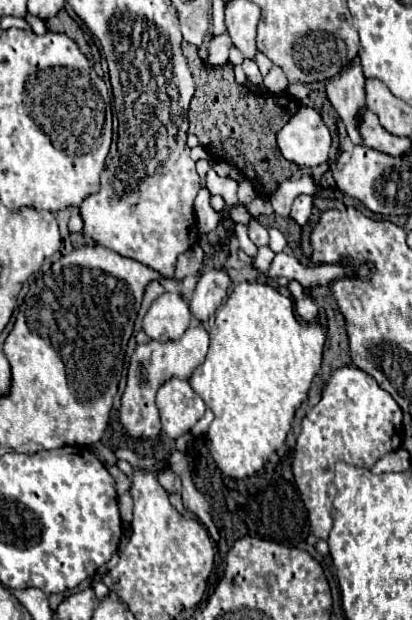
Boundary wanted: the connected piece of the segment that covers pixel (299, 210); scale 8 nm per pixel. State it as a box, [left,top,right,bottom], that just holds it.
[291,195,313,225]

